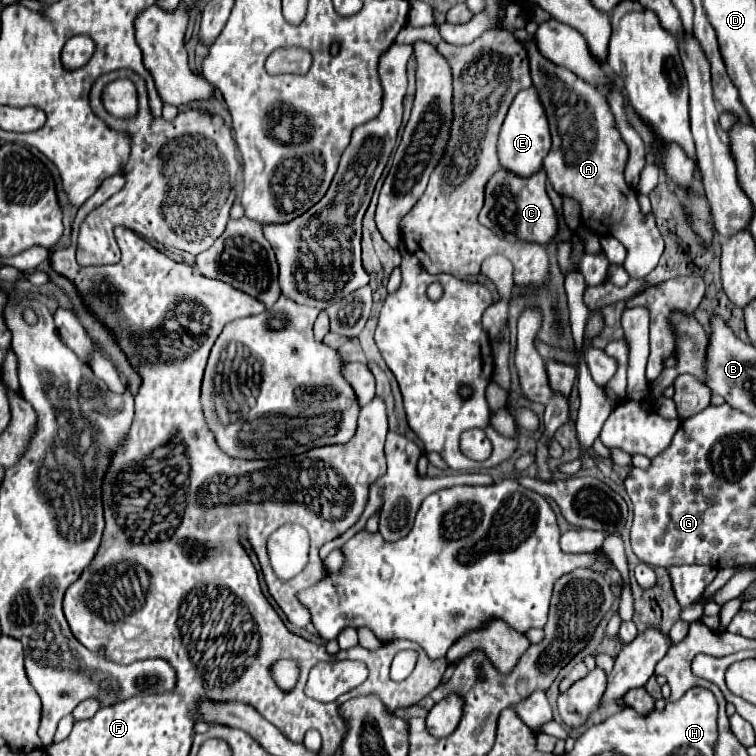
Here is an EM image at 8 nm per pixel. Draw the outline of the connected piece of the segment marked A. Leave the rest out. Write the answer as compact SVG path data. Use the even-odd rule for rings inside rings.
M532 39L522 41L530 57L532 85L538 89L542 107L546 111L552 135L552 149L544 159L548 181L560 195L574 197L582 209L584 225L594 233L614 235L626 247L624 267L632 279L644 279L656 265L664 251L662 235L654 223L654 215L640 213L636 191L624 181L624 165L628 157L626 143L614 127L614 117L604 93L578 79L570 69L554 65L538 53Z

